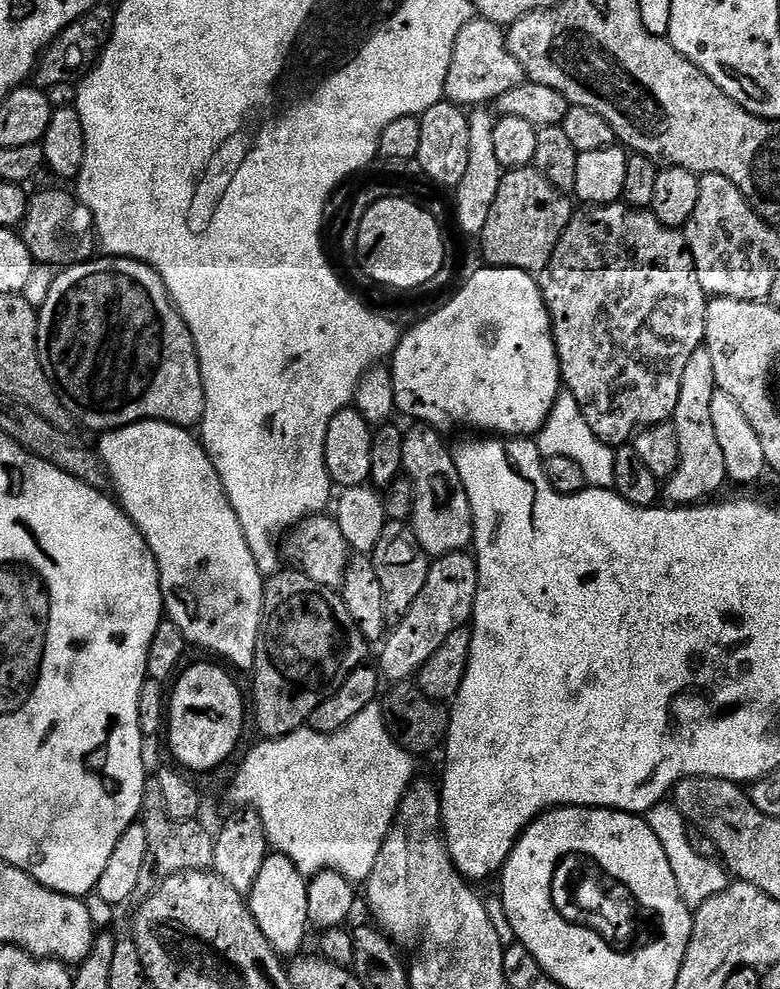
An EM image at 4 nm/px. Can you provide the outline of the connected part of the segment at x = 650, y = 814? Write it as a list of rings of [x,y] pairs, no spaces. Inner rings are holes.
[[[661,802],[653,806],[646,814],[650,830],[658,834],[658,842],[662,842],[662,850],[666,850],[666,858],[670,858],[670,870],[674,870],[674,878],[678,878],[678,890],[682,898],[688,903],[688,907],[695,910],[702,907],[707,900],[714,898],[720,892],[725,892],[730,883],[729,873],[723,863],[711,860],[703,856],[692,845],[688,837],[690,825],[684,816],[672,802]],[[716,863],[716,864],[715,864]]]

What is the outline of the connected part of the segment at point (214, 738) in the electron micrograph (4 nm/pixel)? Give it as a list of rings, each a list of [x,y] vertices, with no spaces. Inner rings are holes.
[[[192,664],[189,668],[187,665],[175,681],[172,705],[168,708],[168,744],[177,760],[173,761],[185,769],[193,768],[188,769],[193,773],[208,772],[226,763],[244,736],[245,689],[243,692],[236,685],[227,667],[216,664]]]

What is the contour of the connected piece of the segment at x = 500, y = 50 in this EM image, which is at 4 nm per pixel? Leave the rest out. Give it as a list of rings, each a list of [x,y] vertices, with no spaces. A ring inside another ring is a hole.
[[[483,18],[475,19],[469,24],[467,21],[456,35],[454,54],[444,83],[445,97],[451,103],[468,110],[488,106],[484,104],[498,99],[499,96],[507,97],[526,80],[519,58],[508,49],[508,40],[504,37],[505,29]]]

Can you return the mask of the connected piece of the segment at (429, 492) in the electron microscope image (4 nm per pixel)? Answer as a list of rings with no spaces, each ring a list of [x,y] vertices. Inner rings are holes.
[[[436,430],[424,431],[428,432],[409,431],[402,446],[403,471],[414,489],[411,535],[425,556],[443,558],[451,552],[463,552],[473,543],[472,503],[456,469],[453,453],[450,448],[448,452],[447,446],[440,441],[441,433]]]

